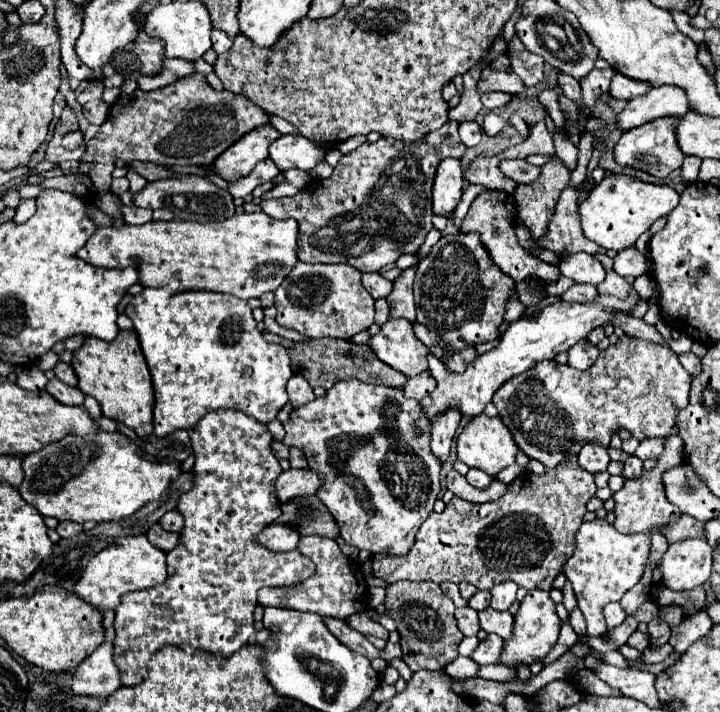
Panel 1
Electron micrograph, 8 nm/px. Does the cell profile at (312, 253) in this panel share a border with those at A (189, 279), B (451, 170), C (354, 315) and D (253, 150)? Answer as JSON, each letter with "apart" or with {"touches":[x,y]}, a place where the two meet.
{"A":{"touches":[287,219]},"B":{"touches":[434,177]},"C":{"touches":[333,263]},"D":"apart"}

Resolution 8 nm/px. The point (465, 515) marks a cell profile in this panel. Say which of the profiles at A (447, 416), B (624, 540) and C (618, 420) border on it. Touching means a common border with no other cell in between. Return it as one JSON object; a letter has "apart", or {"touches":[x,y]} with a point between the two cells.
{"A":"apart","B":{"touches":[574,546]},"C":{"touches":[559,464]}}

